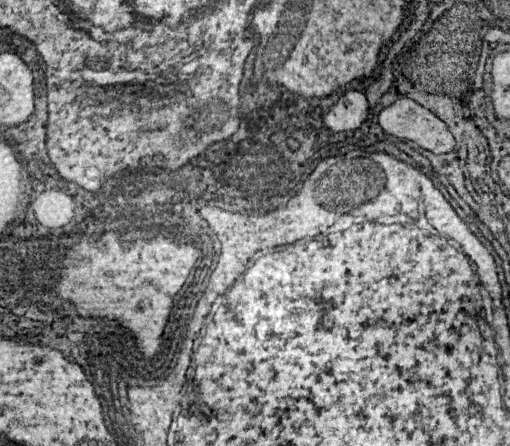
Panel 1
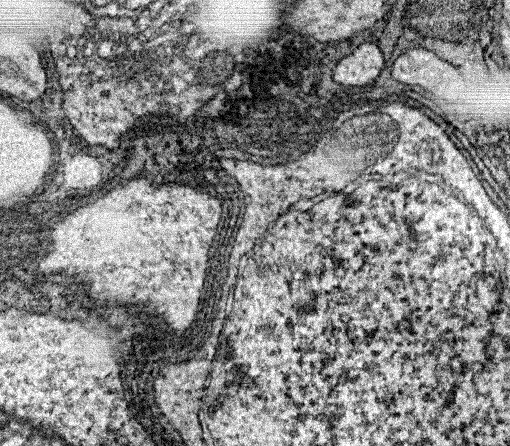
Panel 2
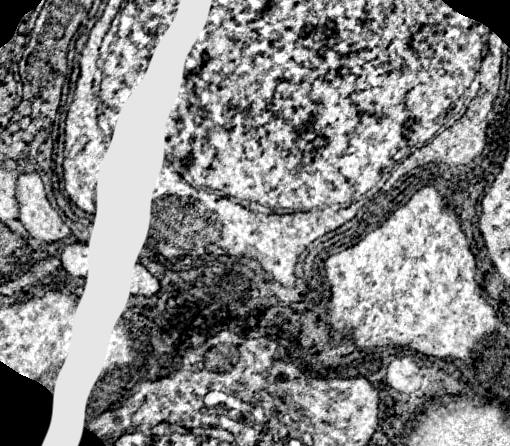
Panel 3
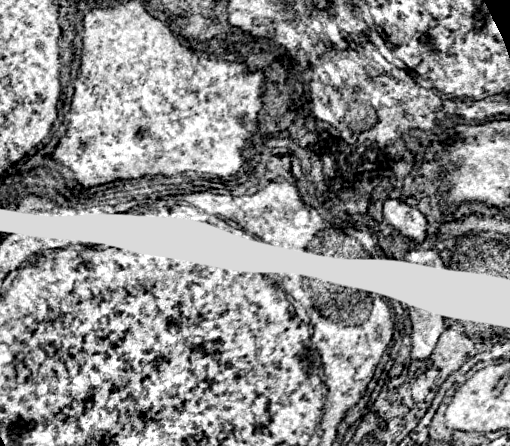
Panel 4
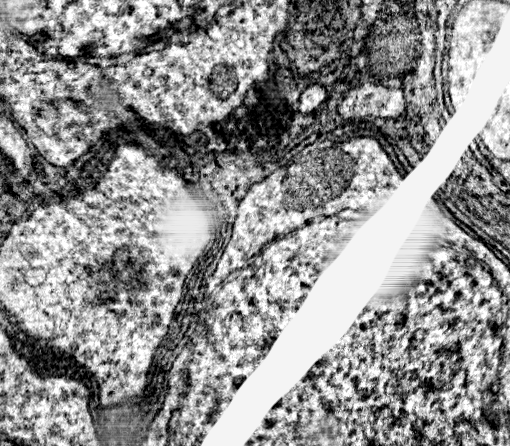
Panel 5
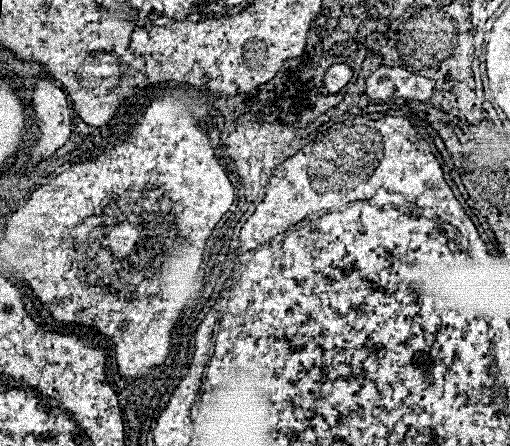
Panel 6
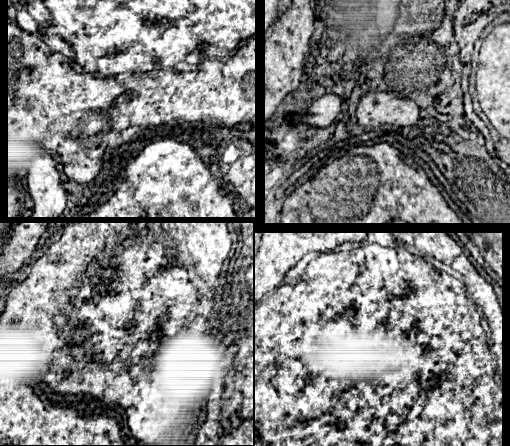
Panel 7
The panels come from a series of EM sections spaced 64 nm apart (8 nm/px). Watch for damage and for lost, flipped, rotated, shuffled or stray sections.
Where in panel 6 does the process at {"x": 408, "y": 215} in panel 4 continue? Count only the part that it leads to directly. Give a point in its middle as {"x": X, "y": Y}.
{"x": 340, "y": 75}

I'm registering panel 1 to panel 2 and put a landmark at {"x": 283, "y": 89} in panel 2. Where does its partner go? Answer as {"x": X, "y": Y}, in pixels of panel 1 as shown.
{"x": 272, "y": 133}

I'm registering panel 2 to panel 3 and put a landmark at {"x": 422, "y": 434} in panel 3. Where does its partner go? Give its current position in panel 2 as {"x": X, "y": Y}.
{"x": 35, "y": 144}

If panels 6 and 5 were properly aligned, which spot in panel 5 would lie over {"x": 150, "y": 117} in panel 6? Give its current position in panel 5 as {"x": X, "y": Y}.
{"x": 119, "y": 154}

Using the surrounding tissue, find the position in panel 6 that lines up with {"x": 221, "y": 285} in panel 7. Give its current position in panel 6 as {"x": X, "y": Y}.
{"x": 219, "y": 240}

